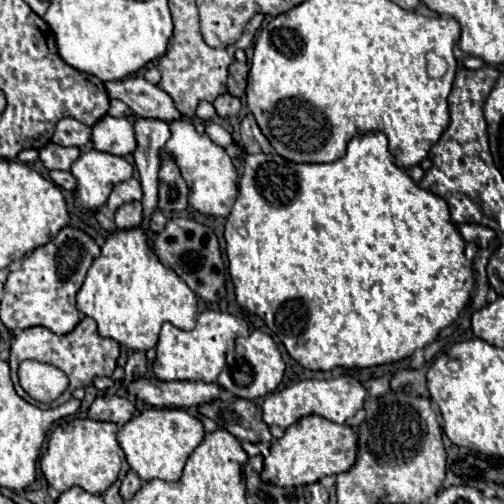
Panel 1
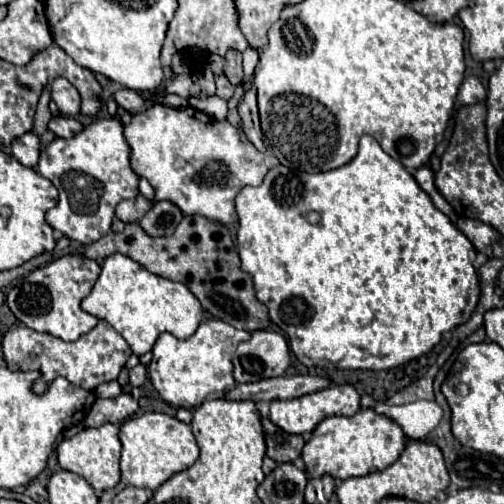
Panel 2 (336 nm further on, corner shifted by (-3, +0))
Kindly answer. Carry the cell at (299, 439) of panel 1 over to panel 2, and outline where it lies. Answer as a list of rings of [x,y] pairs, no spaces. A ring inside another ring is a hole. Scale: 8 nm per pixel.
[[[359,409],[353,417],[323,419],[315,427],[313,437],[305,443],[301,457],[311,477],[331,475],[335,479],[349,479],[387,469],[399,459],[401,451],[405,449],[405,443],[407,435],[391,417],[379,415],[373,409]]]

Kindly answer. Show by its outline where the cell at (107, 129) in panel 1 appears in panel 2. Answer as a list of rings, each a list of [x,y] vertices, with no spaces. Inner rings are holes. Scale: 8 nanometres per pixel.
[[[53,117],[49,121],[49,131],[55,137],[71,137],[75,135],[75,131],[79,131],[81,123],[75,117]]]

